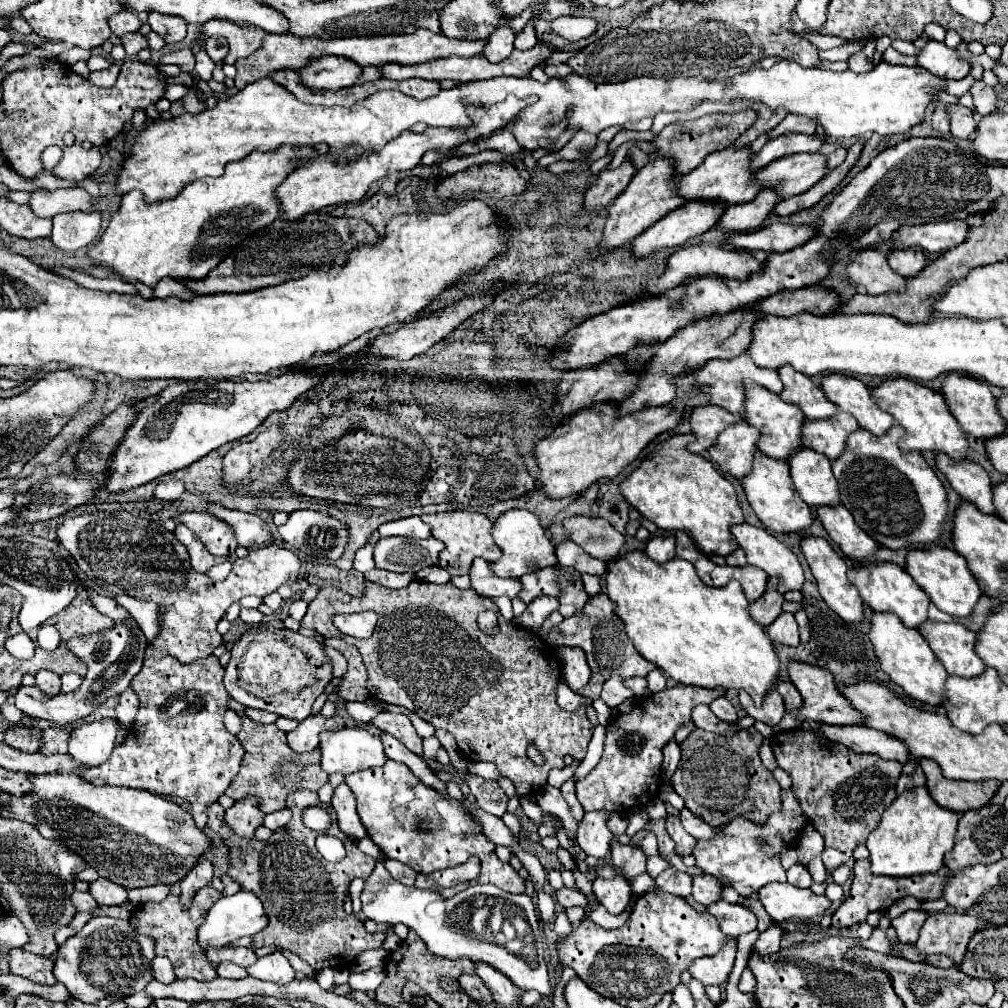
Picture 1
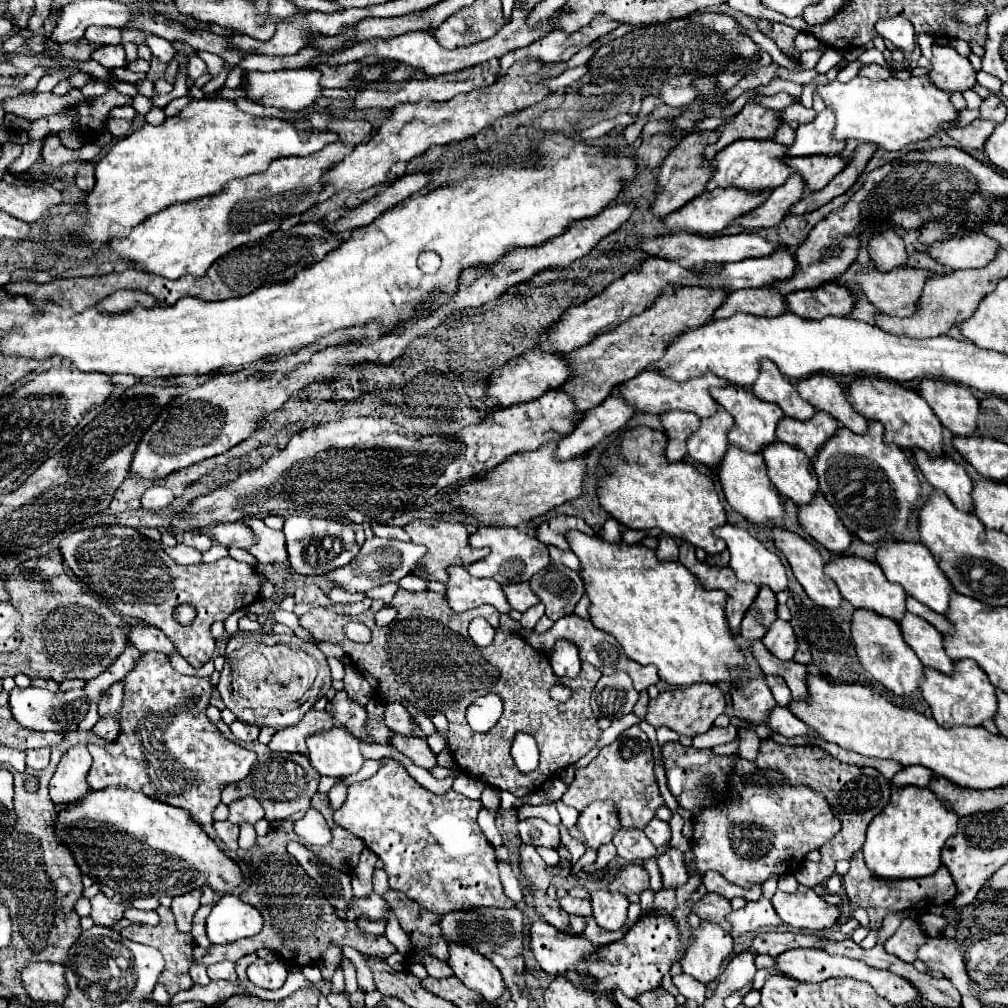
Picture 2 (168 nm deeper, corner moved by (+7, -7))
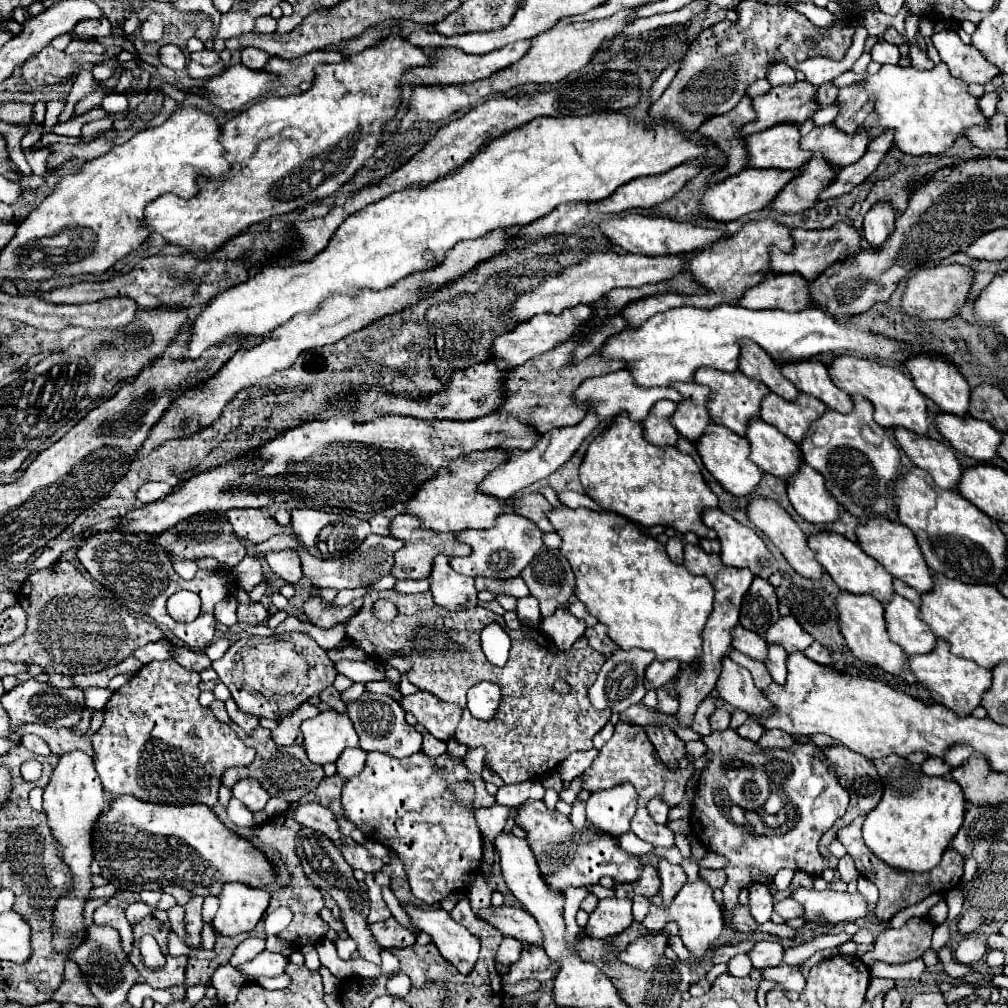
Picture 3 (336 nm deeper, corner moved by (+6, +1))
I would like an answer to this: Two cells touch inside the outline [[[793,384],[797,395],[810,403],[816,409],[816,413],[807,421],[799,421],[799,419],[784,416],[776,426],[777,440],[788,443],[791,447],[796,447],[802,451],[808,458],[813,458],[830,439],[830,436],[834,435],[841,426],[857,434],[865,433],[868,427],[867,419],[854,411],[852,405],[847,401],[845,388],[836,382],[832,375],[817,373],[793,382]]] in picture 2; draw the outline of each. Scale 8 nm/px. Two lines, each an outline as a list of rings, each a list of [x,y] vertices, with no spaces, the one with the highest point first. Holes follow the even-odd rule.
[[[817,373],[793,382],[794,390],[817,411],[832,415],[850,431],[862,434],[868,427],[867,419],[854,411],[848,403],[845,388],[832,375]]]
[[[816,410],[813,417],[807,421],[784,416],[776,426],[776,436],[777,440],[788,443],[808,458],[813,458],[840,427],[840,422],[832,415]]]

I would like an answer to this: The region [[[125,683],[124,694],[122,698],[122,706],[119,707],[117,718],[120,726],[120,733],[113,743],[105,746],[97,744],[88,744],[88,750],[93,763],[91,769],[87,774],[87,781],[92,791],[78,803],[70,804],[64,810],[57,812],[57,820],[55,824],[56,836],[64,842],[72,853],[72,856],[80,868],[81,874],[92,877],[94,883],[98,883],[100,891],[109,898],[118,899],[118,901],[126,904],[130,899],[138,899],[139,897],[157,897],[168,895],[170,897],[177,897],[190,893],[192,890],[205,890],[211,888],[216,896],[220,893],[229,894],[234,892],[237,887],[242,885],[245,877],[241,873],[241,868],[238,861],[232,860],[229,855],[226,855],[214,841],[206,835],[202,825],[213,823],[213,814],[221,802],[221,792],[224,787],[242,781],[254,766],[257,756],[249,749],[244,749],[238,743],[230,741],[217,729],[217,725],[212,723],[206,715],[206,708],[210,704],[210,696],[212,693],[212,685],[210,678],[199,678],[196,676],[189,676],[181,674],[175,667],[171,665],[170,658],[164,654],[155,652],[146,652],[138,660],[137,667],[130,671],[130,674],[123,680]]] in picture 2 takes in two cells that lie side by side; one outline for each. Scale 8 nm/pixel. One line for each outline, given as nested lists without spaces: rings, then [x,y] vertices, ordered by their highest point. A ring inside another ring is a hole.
[[[146,652],[123,682],[118,737],[105,746],[88,744],[93,758],[87,774],[91,789],[126,787],[189,811],[198,825],[213,823],[222,789],[247,777],[257,756],[226,738],[208,719],[206,708],[213,690],[210,678],[181,674],[166,655]]]
[[[113,786],[102,789],[102,791],[92,790],[84,800],[79,800],[78,803],[70,804],[66,809],[60,810],[57,812],[55,832],[56,836],[58,836],[66,846],[69,846],[72,856],[76,860],[78,868],[80,868],[81,874],[92,877],[92,881],[98,883],[98,887],[100,887],[100,891],[104,893],[104,895],[107,895],[109,898],[118,899],[118,901],[125,902],[126,904],[130,899],[138,899],[139,897],[154,896],[160,898],[162,895],[168,895],[173,898],[185,895],[185,893],[190,893],[192,890],[203,891],[205,888],[211,888],[216,896],[220,893],[229,894],[229,892],[234,892],[237,887],[240,887],[242,881],[245,879],[241,873],[238,861],[232,860],[229,855],[226,855],[226,853],[206,835],[201,825],[193,821],[193,817],[189,811],[167,805],[167,803],[161,803],[161,801],[155,801],[151,799],[151,797],[146,797],[146,795],[139,793],[139,791],[132,791],[132,789],[127,789],[126,787]]]

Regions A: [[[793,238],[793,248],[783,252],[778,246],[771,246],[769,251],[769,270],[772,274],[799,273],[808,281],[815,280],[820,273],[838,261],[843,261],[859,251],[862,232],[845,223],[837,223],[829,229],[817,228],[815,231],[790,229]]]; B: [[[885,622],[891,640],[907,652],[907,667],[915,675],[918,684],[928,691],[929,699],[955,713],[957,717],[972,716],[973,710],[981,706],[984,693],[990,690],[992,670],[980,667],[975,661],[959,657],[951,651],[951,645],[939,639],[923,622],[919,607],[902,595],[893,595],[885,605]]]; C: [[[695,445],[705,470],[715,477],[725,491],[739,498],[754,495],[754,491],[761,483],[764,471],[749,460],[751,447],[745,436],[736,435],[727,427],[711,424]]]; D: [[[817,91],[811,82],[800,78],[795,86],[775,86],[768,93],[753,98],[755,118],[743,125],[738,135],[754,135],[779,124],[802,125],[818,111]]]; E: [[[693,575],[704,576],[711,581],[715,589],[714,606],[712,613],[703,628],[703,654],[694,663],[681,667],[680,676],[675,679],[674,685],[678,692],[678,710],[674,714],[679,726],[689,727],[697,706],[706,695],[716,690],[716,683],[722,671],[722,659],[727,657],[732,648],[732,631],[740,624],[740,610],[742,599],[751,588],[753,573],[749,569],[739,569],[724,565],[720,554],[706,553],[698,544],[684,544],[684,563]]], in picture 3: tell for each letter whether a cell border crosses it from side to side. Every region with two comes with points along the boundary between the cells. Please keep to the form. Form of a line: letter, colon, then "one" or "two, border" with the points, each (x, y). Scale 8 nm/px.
A: one
B: two, border (937, 637), (934, 648), (929, 652), (910, 654), (908, 656)
C: one
D: one
E: one

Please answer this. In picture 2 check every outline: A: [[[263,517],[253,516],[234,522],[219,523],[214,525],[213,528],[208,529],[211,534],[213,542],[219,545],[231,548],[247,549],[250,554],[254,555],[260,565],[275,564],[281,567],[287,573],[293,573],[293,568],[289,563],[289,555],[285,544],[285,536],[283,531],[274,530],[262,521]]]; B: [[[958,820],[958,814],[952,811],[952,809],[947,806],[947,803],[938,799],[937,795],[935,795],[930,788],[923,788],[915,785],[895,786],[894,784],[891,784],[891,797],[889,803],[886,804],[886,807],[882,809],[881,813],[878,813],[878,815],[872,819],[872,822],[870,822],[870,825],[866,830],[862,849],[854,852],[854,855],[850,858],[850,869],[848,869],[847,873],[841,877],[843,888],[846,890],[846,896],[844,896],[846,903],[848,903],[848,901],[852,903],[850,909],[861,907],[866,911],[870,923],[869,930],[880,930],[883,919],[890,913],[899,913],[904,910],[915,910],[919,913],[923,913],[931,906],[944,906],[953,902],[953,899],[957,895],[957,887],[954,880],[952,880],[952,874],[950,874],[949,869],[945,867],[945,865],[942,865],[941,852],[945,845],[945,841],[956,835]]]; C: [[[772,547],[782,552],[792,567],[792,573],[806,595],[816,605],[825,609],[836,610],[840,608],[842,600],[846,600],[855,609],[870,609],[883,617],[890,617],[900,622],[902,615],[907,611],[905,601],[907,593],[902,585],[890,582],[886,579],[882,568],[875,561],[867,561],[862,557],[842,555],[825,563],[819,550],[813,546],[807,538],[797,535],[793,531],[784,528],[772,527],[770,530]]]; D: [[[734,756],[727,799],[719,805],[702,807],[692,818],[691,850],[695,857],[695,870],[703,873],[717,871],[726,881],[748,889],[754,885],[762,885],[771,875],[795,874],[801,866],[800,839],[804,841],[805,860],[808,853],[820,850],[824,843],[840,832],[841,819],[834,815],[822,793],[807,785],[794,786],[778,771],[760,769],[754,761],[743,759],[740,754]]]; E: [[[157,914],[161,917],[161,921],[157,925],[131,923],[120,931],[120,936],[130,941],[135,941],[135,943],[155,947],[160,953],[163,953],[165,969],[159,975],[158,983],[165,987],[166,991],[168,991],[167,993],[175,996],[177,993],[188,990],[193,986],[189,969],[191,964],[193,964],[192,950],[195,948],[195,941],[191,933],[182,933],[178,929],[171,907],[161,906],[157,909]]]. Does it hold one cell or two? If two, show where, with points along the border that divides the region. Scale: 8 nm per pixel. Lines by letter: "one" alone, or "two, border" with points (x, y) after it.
A: two, border (242, 521), (256, 536), (256, 541), (247, 550)
B: two, border (862, 850), (865, 864), (876, 875), (884, 878), (896, 879), (928, 876), (942, 865)
C: two, border (825, 563), (823, 565), (823, 572), (835, 584), (843, 599)
D: one
E: one

